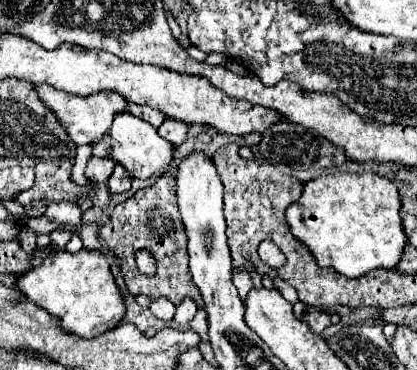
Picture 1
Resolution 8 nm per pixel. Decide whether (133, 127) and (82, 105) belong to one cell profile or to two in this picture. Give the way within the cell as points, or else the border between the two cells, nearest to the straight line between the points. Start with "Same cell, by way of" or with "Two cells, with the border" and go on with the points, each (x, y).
Two cells, with the border (91, 145), (92, 142), (97, 142), (108, 135), (115, 115), (127, 111)

